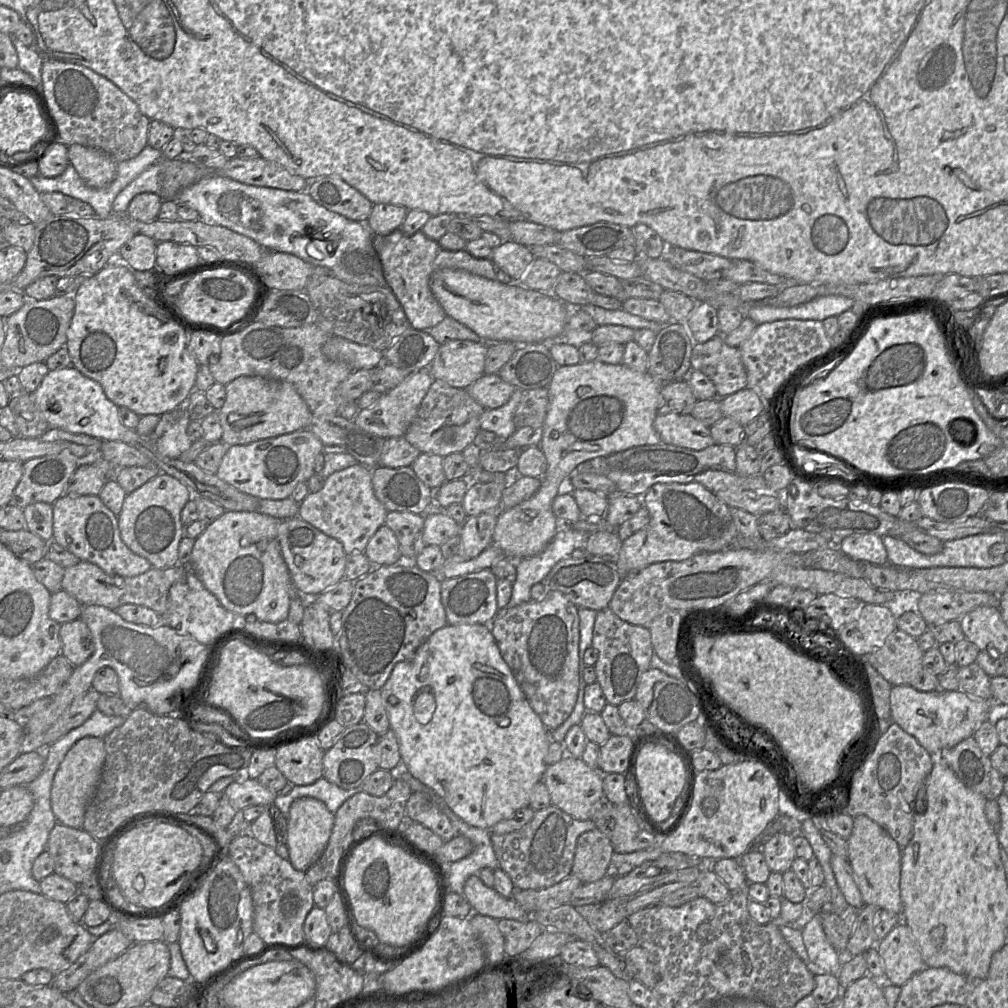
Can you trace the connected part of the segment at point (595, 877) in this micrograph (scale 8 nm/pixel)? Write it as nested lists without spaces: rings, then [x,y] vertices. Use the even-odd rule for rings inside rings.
[[[599,829],[584,832],[577,839],[571,874],[583,884],[600,880],[608,874],[614,852],[610,840]]]

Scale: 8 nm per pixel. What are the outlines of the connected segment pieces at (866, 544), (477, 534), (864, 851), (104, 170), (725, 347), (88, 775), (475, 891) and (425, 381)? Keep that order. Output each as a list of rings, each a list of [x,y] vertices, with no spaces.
[[[876,534],[847,536],[839,543],[839,549],[853,560],[867,561],[875,565],[888,564],[883,539]]]
[[[496,510],[467,517],[460,524],[461,547],[457,555],[474,558],[491,545],[498,515],[499,510]]]
[[[864,815],[853,818],[853,829],[847,839],[848,861],[864,904],[892,911],[902,917],[900,873],[902,849],[889,833]]]
[[[68,146],[68,157],[84,183],[91,188],[108,186],[116,176],[117,163],[106,153],[83,146]]]
[[[720,333],[694,346],[691,367],[712,380],[718,398],[736,393],[748,385],[747,372],[739,348],[726,344]]]
[[[87,736],[78,740],[67,752],[55,773],[51,789],[51,806],[57,821],[82,829],[84,815],[101,779],[106,751],[104,738]]]
[[[471,875],[466,880],[463,893],[474,913],[495,920],[513,919],[526,922],[532,919],[516,901],[503,897],[494,888],[487,887],[477,875]]]
[[[429,369],[414,372],[367,409],[360,410],[354,422],[361,429],[384,439],[402,437],[414,420],[421,402],[435,379]]]

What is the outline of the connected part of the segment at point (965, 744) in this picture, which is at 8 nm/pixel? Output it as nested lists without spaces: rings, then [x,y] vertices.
[[[973,736],[933,756],[942,760],[967,788],[985,799],[997,800],[1003,793],[1004,777],[992,766]]]

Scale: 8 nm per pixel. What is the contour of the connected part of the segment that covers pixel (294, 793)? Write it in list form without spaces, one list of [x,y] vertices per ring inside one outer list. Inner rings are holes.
[[[321,777],[312,784],[294,785],[287,795],[277,794],[273,804],[284,814],[288,824],[290,806],[298,798],[316,798],[324,802],[327,808],[335,814],[348,798],[361,791],[364,791],[361,786],[347,790],[330,782],[325,777]]]

